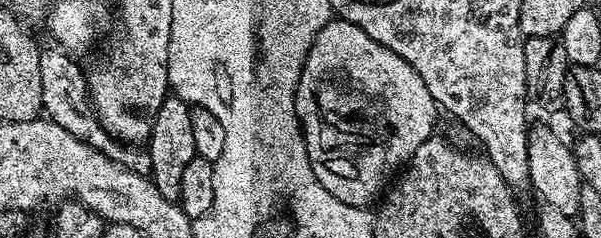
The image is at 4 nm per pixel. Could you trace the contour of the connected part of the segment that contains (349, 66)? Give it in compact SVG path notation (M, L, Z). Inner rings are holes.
M333 18L319 31L305 58L295 91L295 113L303 128L313 174L335 200L354 208L374 205L392 177L410 161L417 146L432 139L435 112L437 105L433 94L413 65L369 38L361 26L338 18Z

